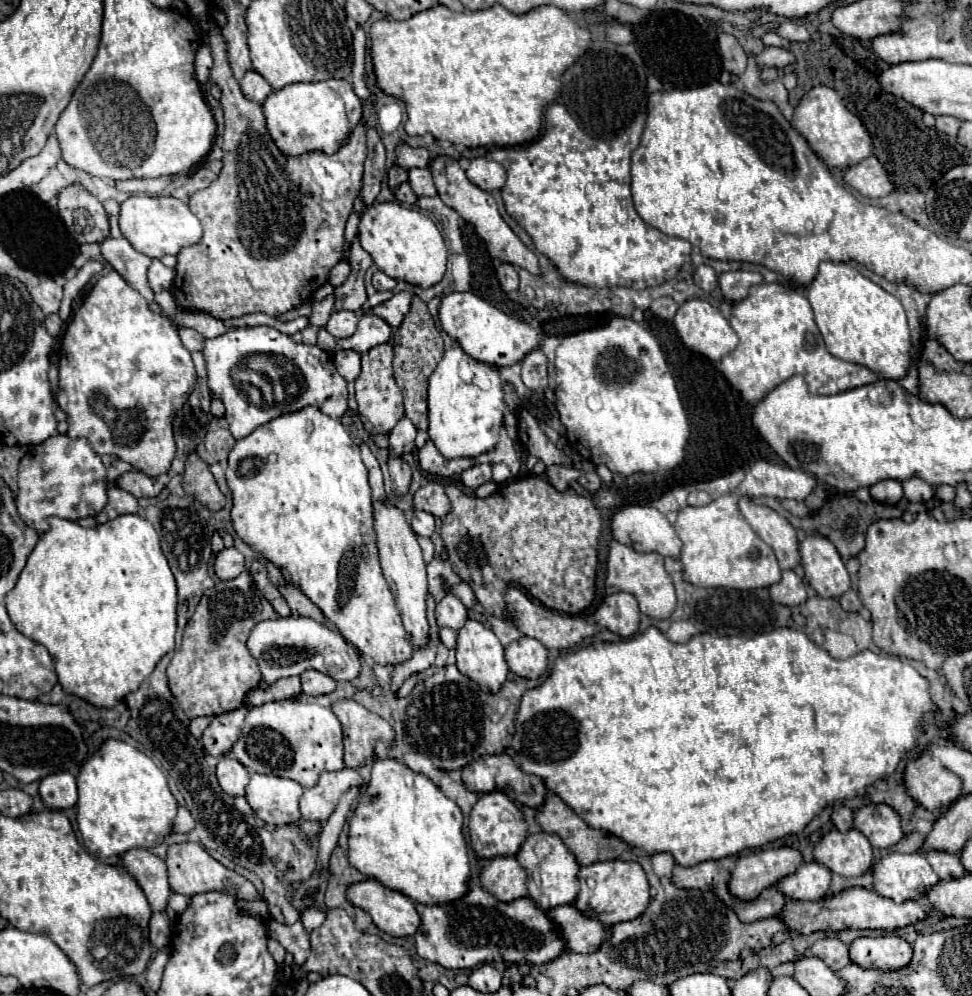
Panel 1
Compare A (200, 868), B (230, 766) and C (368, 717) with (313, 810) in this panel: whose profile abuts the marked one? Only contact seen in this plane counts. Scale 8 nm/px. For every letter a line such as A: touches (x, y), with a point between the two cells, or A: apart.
A: apart
B: apart
C: touches (350, 767)

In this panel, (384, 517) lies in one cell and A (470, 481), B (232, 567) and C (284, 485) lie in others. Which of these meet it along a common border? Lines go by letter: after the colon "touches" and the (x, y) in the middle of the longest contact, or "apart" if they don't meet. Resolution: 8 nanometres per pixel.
A: apart
B: apart
C: touches (387, 581)

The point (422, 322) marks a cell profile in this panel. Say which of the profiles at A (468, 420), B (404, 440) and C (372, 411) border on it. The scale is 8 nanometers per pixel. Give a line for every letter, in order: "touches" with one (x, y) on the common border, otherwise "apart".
A: touches (427, 389)
B: touches (411, 421)
C: touches (396, 380)

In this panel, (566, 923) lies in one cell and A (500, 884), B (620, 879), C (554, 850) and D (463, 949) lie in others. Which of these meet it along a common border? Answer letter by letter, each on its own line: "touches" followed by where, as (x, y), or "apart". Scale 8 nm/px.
A: apart
B: touches (589, 916)
C: touches (559, 905)
D: touches (556, 927)

